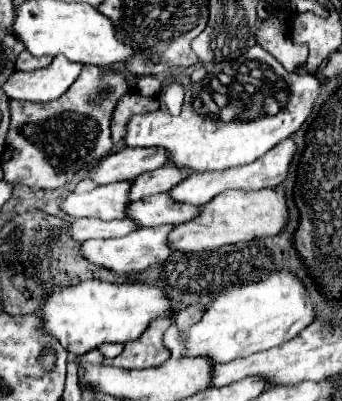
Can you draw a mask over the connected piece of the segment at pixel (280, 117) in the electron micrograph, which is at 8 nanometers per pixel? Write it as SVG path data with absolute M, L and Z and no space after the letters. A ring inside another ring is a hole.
M252 46L250 50L246 50L246 54L238 59L238 63L241 64L248 60L268 64L278 74L280 86L288 90L288 102L280 106L278 114L274 114L272 118L264 114L264 118L256 118L248 122L216 122L212 118L204 118L204 114L196 114L192 104L194 92L186 90L184 106L178 116L172 116L166 110L156 110L144 116L134 116L128 122L128 132L124 136L126 146L164 146L166 150L170 150L172 162L176 166L204 172L204 170L224 170L224 168L248 164L260 158L262 154L266 154L270 148L274 148L282 140L290 138L294 132L300 130L300 126L312 114L314 102L322 90L322 82L312 74L286 72L284 66L260 46Z

